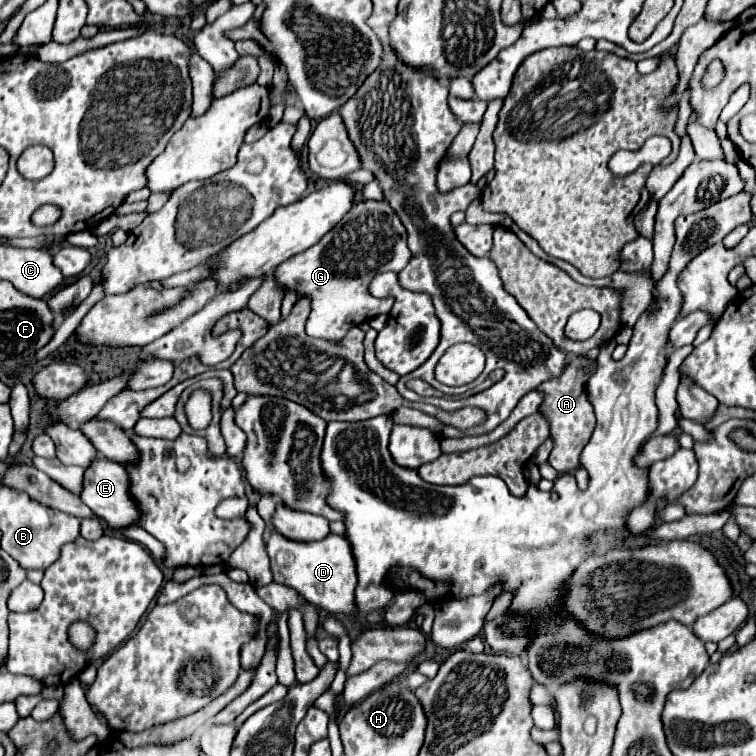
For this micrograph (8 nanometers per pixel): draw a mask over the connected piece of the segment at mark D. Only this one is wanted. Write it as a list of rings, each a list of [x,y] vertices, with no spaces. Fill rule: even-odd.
[[[267,529],[267,543],[265,545],[267,545],[269,559],[271,559],[275,583],[281,583],[281,585],[295,589],[309,603],[313,603],[329,613],[351,615],[355,611],[353,591],[357,585],[357,575],[355,575],[351,547],[343,535],[329,533],[321,541],[301,543],[301,541],[291,541],[273,529]]]

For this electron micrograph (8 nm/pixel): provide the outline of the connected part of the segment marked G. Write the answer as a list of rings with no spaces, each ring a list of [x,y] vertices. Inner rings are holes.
[[[361,201],[355,203],[319,243],[281,263],[275,269],[275,279],[285,289],[295,289],[299,295],[311,297],[307,333],[317,339],[337,341],[343,339],[353,325],[391,311],[393,297],[375,299],[367,293],[367,285],[379,273],[399,273],[409,259],[407,233],[397,213],[385,201]]]

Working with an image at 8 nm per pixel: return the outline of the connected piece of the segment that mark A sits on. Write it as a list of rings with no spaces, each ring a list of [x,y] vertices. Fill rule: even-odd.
[[[571,357],[569,367],[563,371],[561,377],[551,379],[551,383],[541,385],[541,391],[545,393],[545,401],[539,411],[545,413],[547,419],[551,419],[551,435],[555,439],[555,447],[549,455],[549,463],[559,473],[571,473],[581,465],[579,457],[593,433],[595,415],[593,415],[591,403],[587,401],[587,391],[585,391],[585,383],[593,375],[593,371],[595,371],[595,361],[583,361],[581,357]],[[585,367],[589,367],[591,371],[587,373]]]

